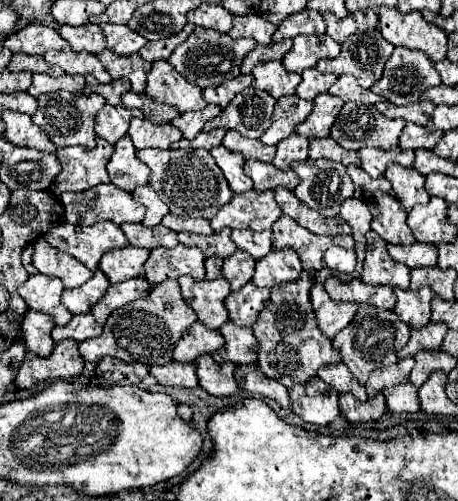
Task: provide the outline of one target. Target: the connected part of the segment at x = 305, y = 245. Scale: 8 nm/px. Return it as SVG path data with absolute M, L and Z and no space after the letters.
M284 215L278 219L278 223L272 225L272 231L274 231L274 249L286 249L286 247L294 249L306 273L322 271L324 267L322 257L328 247L340 245L344 249L352 249L352 243L354 243L350 235L338 235L338 237L314 235Z

